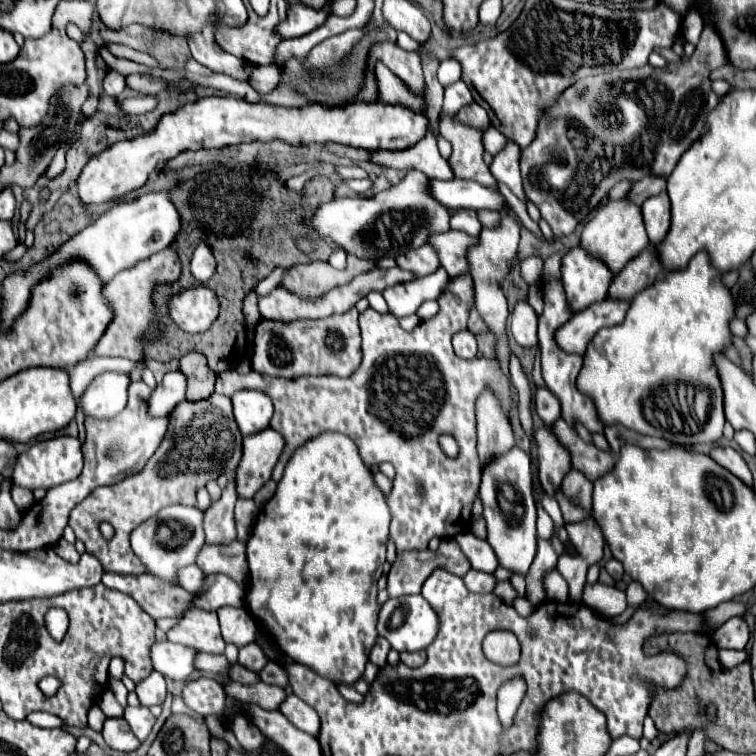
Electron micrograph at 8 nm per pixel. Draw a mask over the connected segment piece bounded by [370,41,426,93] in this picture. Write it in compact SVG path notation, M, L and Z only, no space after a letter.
M380 41L372 45L370 57L372 61L376 57L376 61L382 61L386 67L390 67L412 91L418 91L418 93L426 91L420 57L416 51L406 51L398 47L398 43L394 41Z

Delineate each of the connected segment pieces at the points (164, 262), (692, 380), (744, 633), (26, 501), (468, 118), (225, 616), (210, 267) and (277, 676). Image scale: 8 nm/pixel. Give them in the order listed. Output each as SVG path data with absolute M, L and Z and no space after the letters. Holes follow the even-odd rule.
M164 249L156 255L152 255L150 259L140 261L138 265L134 265L132 269L120 271L110 283L104 285L104 297L114 313L114 319L110 321L110 327L106 327L102 339L96 343L94 347L94 355L106 355L106 357L126 357L132 361L142 359L142 333L148 329L150 321L152 321L152 305L150 305L150 293L152 287L158 281L166 281L166 279L178 279L180 277L180 261L178 255L174 253L174 249Z
M702 251L692 257L686 269L672 271L662 279L656 279L650 287L642 289L632 299L632 305L620 325L600 329L596 333L584 353L584 365L576 379L576 387L582 395L594 401L602 425L620 423L642 435L664 437L680 445L714 443L722 437L726 419L722 409L722 387L712 363L712 355L724 351L726 341L730 343L728 323L732 317L734 301L730 297L730 289L722 285L720 273L710 267L708 257ZM696 395L706 397L706 411L694 411Z
M744 617L728 619L720 629L716 629L716 643L724 649L744 650L751 632Z
M14 485L12 487L12 501L18 505L18 507L30 507L34 503L34 495L30 489L24 489L24 487L18 487Z
M475 101L462 107L456 115L458 120L481 131L485 131L486 126L488 128L490 125L487 111Z
M220 607L218 619L226 643L244 647L256 639L256 623L244 607Z
M204 243L198 245L196 251L198 251L198 281L204 283L214 273L214 255L212 255L210 247Z
M270 661L266 667L260 671L260 679L268 685L278 685L278 687L288 687L288 673L282 663Z

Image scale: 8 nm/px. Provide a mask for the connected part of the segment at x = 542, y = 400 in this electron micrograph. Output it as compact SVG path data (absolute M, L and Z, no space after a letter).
M544 387L536 389L536 393L534 393L534 409L536 409L538 417L546 425L552 425L560 417L560 403L558 403L558 399Z

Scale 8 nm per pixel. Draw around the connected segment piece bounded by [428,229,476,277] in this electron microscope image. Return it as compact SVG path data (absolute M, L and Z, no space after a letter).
M444 231L438 235L430 235L430 243L438 251L438 259L442 267L448 271L450 277L466 273L466 249L474 243L476 239L462 233L462 231Z

